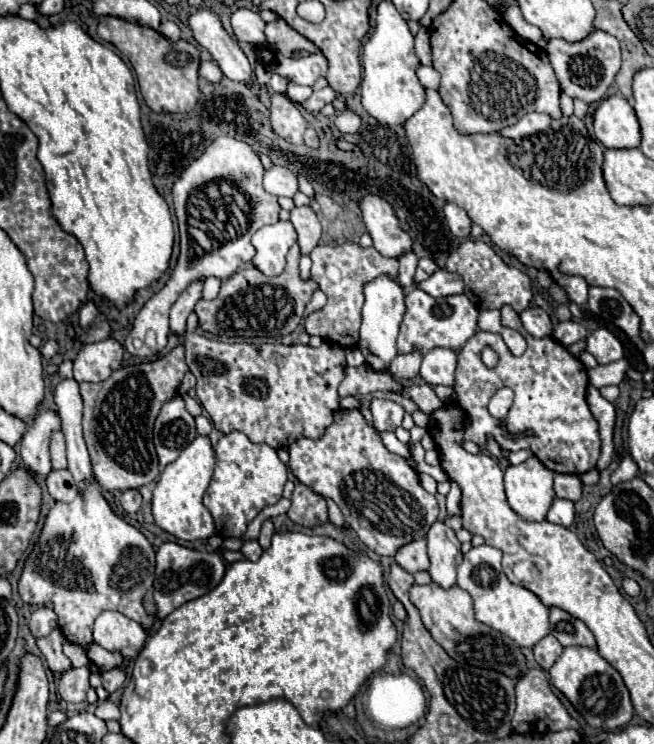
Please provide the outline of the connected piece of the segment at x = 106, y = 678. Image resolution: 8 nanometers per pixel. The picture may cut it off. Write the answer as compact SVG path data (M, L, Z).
M124 670L100 672L100 676L102 676L102 684L104 684L104 688L106 688L108 692L116 692L116 690L118 690L118 688L124 684L124 678L126 678Z

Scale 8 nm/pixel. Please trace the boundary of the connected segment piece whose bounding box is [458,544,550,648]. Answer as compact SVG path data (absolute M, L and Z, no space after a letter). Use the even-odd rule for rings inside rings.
M478 546L464 554L462 564L458 566L458 586L464 588L474 600L476 620L488 624L490 628L506 634L518 646L532 648L538 644L548 632L548 608L524 586L512 584L500 566L502 552L492 546Z

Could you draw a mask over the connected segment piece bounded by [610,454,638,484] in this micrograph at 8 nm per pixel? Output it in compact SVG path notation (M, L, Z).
M626 454L622 458L622 464L618 466L618 470L614 470L610 474L610 482L620 484L620 482L626 482L626 480L632 480L636 474L638 474L638 468L634 468L634 460L630 460L630 456Z

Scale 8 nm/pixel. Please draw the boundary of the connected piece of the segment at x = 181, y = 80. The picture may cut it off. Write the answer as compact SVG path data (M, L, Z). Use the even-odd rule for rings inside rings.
M102 16L98 24L98 36L104 42L114 44L128 56L140 84L140 92L154 112L190 112L200 98L198 90L198 66L200 50L186 40L168 40L152 28L126 22L114 16Z

